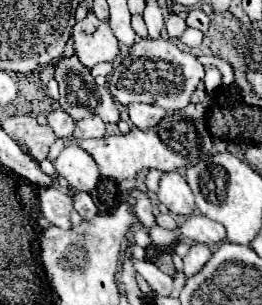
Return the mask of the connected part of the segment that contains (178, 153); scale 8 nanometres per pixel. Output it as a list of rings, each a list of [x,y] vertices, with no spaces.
[[[207,94],[207,100],[201,104],[189,104],[183,110],[167,112],[167,116],[151,130],[133,128],[127,134],[77,140],[77,144],[95,158],[95,162],[99,164],[99,174],[115,182],[133,180],[141,170],[149,170],[149,168],[157,168],[161,172],[187,168],[191,164],[197,164],[213,148],[213,136],[207,128],[207,108],[213,102],[215,98]]]

